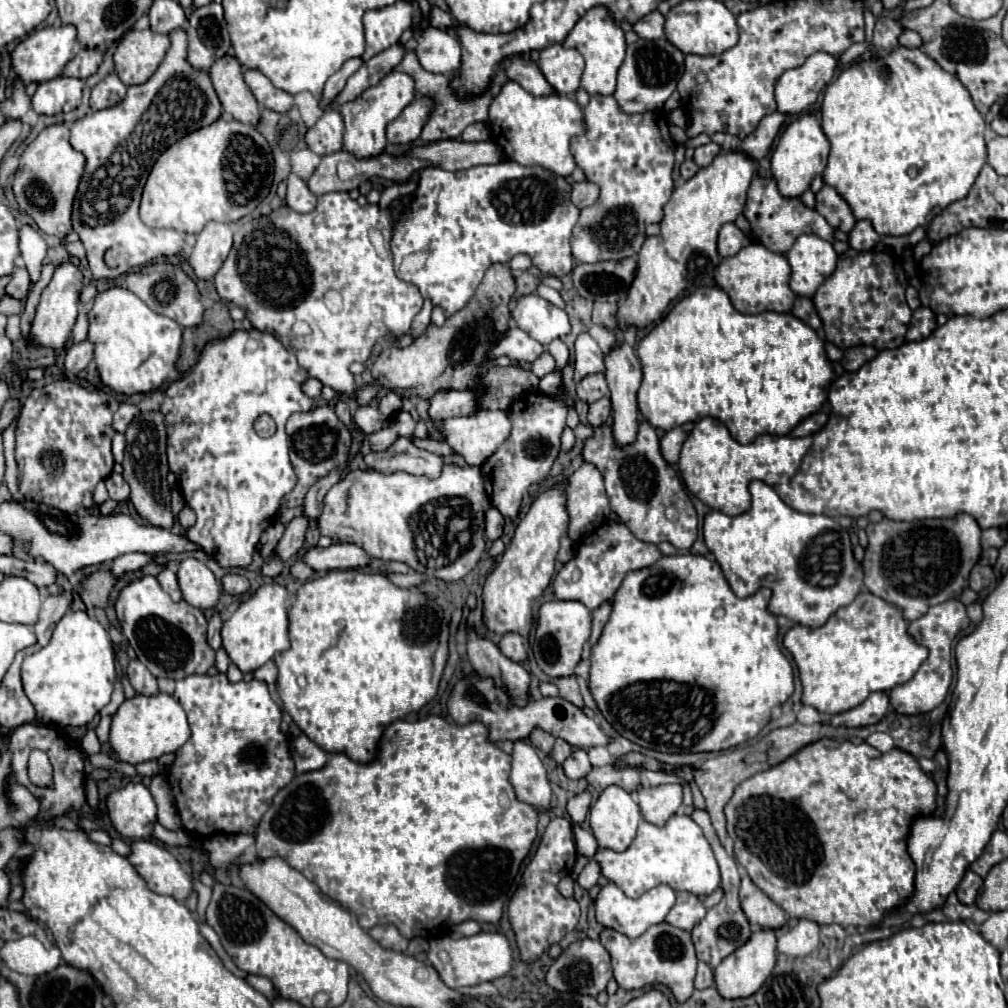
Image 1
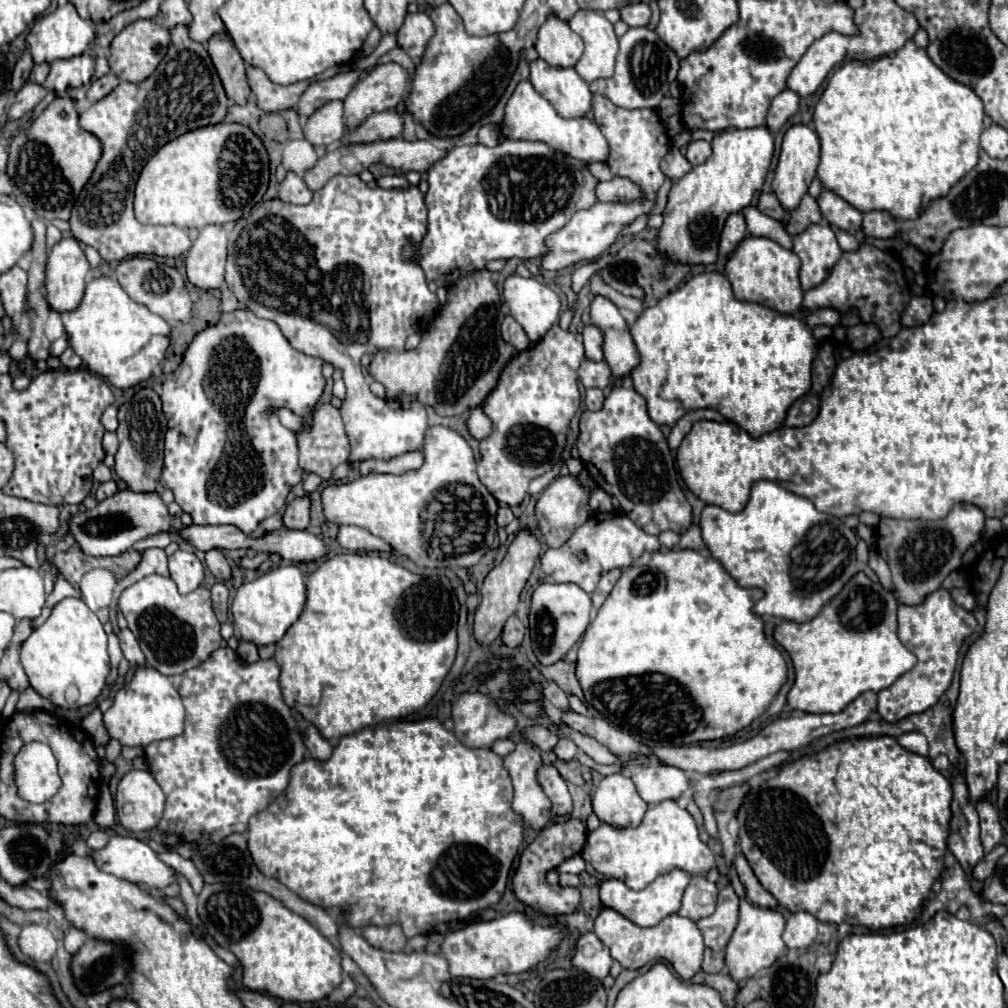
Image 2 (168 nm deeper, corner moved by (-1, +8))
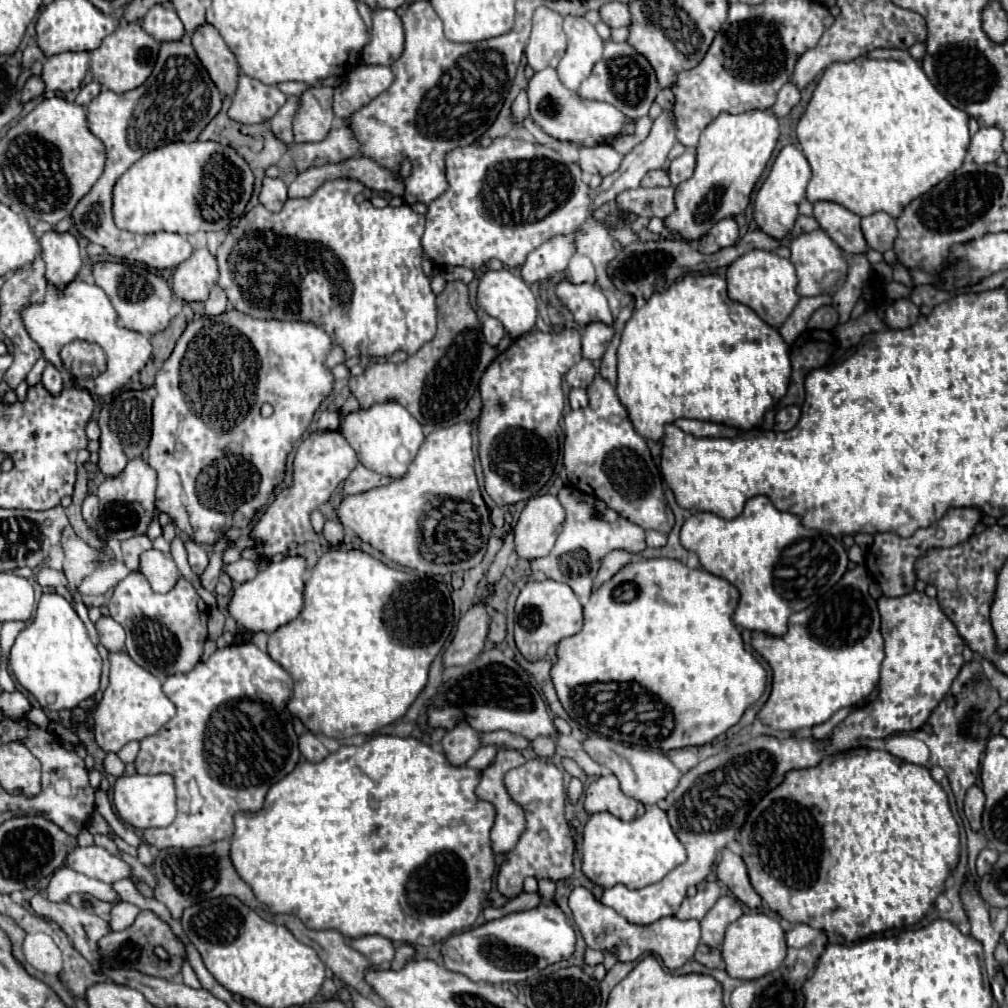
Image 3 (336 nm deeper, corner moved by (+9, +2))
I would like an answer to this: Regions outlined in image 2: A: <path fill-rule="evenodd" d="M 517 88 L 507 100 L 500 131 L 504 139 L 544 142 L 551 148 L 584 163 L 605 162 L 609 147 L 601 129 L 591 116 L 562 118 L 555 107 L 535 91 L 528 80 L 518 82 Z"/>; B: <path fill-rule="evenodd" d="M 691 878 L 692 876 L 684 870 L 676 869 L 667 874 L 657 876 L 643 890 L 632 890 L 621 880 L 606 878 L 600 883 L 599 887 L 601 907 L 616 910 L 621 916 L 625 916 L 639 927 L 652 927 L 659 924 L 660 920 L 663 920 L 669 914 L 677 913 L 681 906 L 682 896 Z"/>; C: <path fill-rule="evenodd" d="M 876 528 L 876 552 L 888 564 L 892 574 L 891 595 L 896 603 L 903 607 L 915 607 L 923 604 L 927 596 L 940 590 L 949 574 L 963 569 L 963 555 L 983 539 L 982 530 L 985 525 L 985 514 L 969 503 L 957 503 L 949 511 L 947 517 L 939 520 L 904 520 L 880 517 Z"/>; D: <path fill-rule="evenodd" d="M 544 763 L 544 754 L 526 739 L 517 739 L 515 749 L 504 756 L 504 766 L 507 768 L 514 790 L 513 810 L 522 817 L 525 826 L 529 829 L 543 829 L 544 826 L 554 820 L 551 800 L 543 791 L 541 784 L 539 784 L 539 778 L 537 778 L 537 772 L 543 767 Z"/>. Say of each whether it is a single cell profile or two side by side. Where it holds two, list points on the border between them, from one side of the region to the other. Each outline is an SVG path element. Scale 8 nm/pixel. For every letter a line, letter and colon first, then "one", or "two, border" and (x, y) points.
A: one
B: one
C: one
D: one

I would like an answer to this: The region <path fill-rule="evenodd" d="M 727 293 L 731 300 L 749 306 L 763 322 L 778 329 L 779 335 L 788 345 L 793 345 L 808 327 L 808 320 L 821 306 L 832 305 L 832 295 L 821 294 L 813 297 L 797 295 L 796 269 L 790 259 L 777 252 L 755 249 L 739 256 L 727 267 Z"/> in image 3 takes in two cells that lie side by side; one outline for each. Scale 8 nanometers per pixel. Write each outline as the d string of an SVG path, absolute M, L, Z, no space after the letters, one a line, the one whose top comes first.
M751 250L743 256L739 256L733 264L727 267L726 272L724 278L727 281L729 298L749 306L771 328L781 327L799 303L795 266L790 259L778 255L777 252Z
M821 294L813 297L800 297L799 303L785 323L778 328L779 335L788 345L793 345L808 327L808 320L821 306L832 305L832 295Z

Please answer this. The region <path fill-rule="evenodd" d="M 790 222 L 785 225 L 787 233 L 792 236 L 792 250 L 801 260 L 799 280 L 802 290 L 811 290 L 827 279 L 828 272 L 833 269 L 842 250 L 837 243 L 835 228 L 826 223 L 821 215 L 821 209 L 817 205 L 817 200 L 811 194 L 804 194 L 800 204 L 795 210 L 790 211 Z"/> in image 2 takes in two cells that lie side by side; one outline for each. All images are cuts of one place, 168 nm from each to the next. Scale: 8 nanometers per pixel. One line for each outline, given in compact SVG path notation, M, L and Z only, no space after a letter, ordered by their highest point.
M804 194L800 204L795 210L790 211L790 222L785 225L790 236L796 236L808 228L810 224L824 221L821 209L817 205L817 200L811 194Z
M826 221L810 224L803 232L792 236L792 250L801 260L799 280L803 291L824 282L842 256L835 228Z

